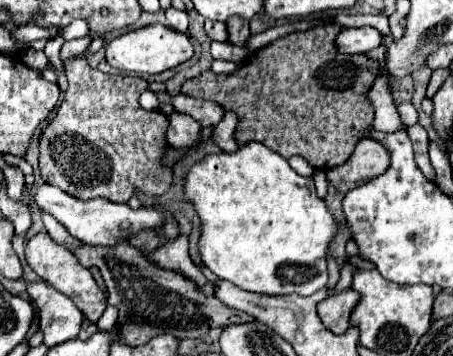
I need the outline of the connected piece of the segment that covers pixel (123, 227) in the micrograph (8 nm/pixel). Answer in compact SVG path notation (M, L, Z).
M47 184L37 190L35 200L37 200L39 208L51 212L69 230L71 236L75 236L87 244L97 244L97 246L101 246L101 244L113 246L119 238L127 238L129 234L135 234L143 228L159 230L163 224L163 216L155 210L149 210L149 208L133 210L127 204L111 204L111 200L103 200L103 198L75 200L75 196L65 194L61 188L47 186Z

